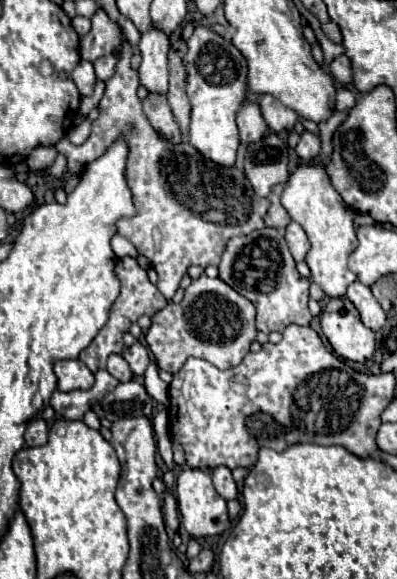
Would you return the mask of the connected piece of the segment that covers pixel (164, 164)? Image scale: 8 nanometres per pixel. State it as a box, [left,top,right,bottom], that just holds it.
[55,41,269,299]

